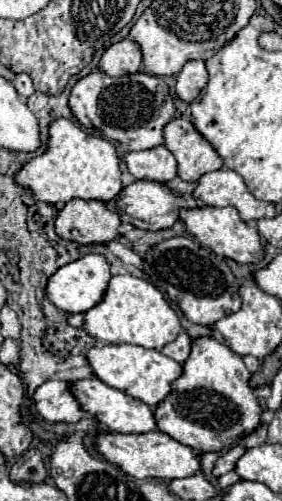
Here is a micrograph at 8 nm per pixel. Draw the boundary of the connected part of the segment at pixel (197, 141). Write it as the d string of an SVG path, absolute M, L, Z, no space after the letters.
M178 116L164 128L164 140L164 146L178 162L178 176L184 182L198 182L200 176L220 170L224 164L212 144L186 116Z

